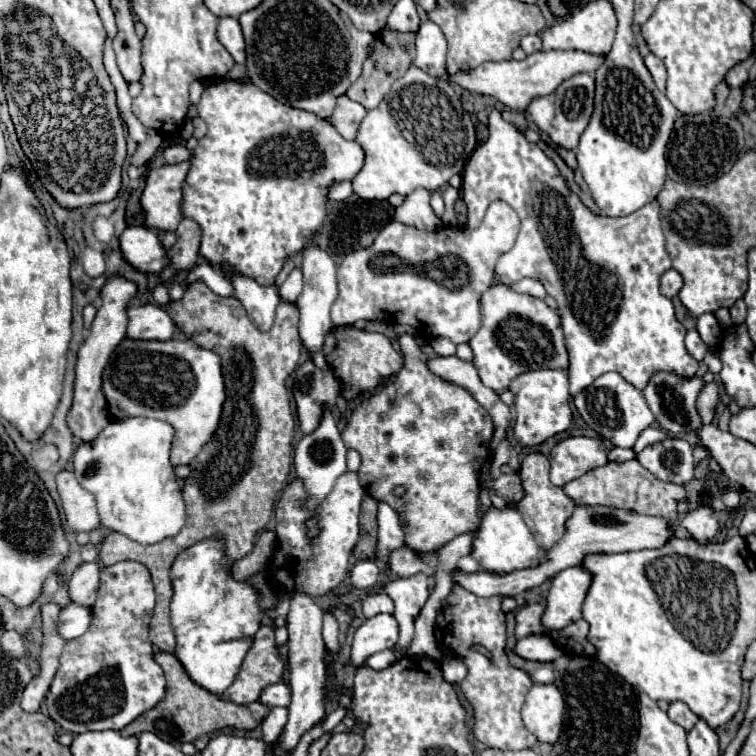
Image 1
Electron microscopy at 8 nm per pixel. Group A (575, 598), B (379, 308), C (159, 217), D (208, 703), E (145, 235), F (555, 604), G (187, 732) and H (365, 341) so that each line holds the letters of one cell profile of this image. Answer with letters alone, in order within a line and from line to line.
A F
B
C
D G
E
H

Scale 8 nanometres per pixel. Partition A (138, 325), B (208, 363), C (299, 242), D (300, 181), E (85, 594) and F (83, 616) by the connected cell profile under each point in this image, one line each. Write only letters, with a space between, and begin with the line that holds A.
A
B
C D
E
F

